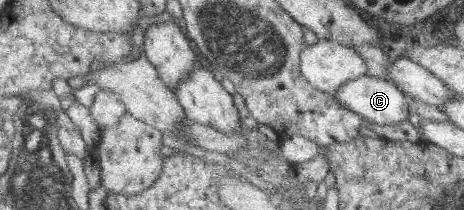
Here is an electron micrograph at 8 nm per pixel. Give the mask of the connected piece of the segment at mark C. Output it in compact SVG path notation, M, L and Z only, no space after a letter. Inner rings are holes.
M365 75L347 82L335 99L373 124L393 125L409 119L410 99L387 79Z

